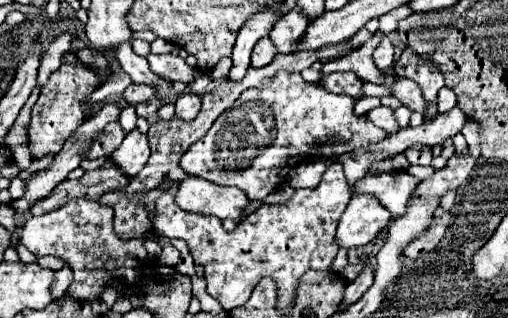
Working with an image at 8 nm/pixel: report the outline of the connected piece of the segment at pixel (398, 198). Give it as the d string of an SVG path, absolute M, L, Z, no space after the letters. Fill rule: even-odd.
M406 171L382 173L382 175L366 175L356 183L358 193L374 195L378 201L392 213L392 217L400 217L406 213L412 191L416 191L420 179L408 175Z

